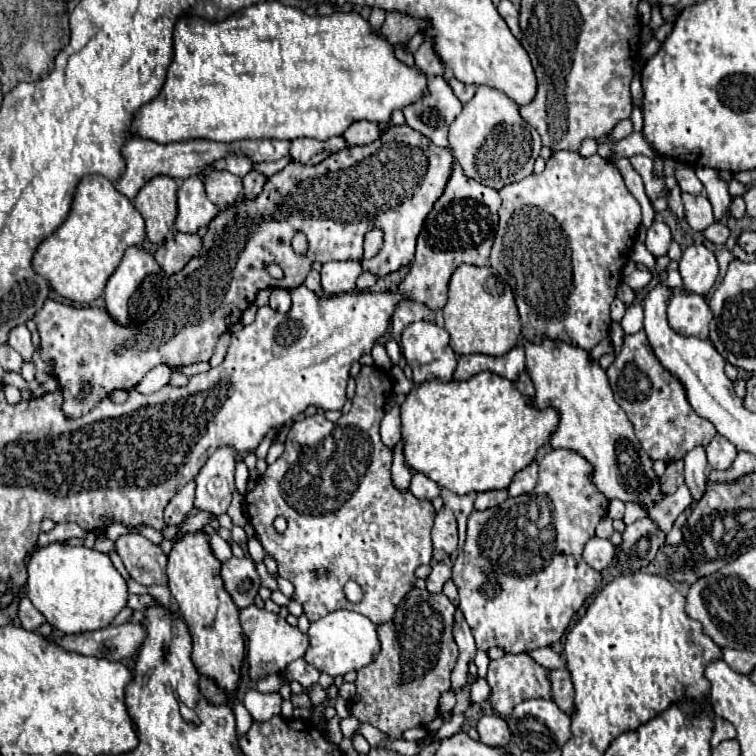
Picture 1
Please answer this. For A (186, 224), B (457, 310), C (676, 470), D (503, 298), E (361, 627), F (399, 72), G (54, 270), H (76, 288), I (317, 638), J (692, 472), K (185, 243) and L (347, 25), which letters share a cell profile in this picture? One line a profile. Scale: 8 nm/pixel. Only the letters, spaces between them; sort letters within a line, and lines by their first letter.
A
B D
C
E I
F L
G H
J
K

